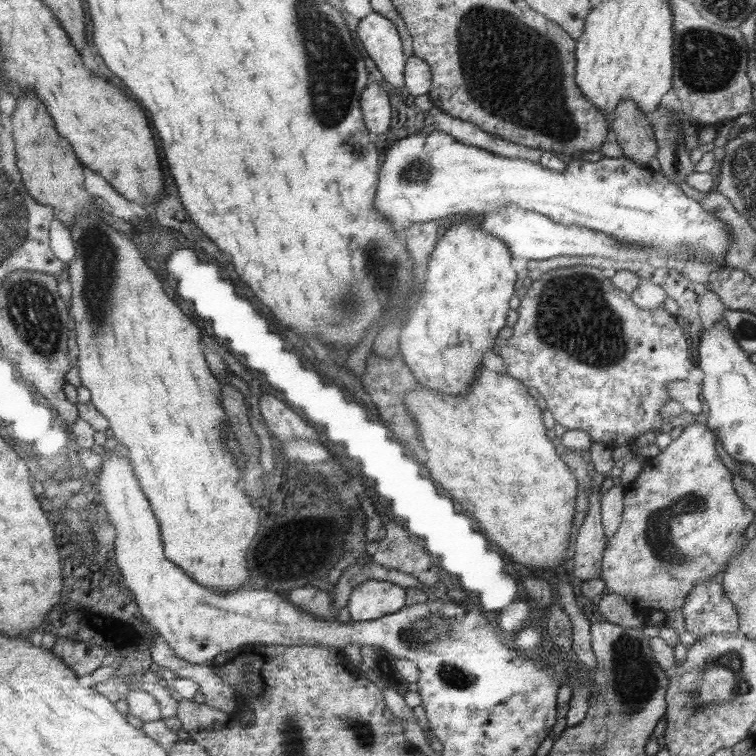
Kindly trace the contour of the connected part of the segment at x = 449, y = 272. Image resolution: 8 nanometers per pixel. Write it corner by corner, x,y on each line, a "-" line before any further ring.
478,220
449,223
447,227
445,233
436,239
427,261
427,275
421,284
419,298
409,311
409,319
400,328
399,353
417,383
445,395
465,395
475,373
479,372
483,352
493,350
495,336
506,320
515,272
511,268
508,246
501,239
485,233
478,226

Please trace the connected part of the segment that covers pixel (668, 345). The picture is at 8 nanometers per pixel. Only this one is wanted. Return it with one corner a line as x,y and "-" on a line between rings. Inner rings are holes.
577,266
549,270
537,278
519,299
517,321
509,338
497,344
496,354
503,360
505,372
525,386
537,390
554,422
566,430
589,434
593,443
615,447
631,444
637,436
659,428
659,408
667,402
669,382
687,379
693,368
687,362
687,338
681,326
662,306
641,310
628,294
611,286
597,268

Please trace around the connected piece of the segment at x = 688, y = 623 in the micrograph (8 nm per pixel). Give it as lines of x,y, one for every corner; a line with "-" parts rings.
718,577
697,581
681,606
685,631
697,640
707,633
735,633
739,630
738,612
729,602

